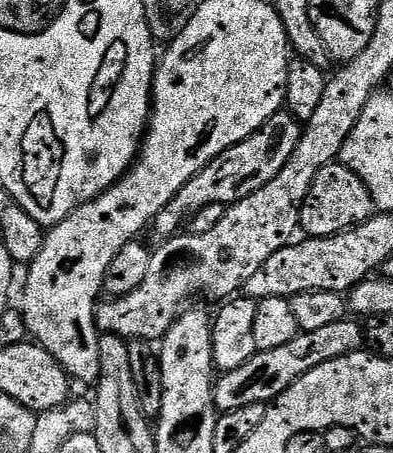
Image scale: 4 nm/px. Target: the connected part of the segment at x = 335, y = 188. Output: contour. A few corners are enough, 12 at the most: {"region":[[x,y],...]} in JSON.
{"region":[[323,166],[302,203],[306,237],[339,235],[375,215],[363,178]]}

